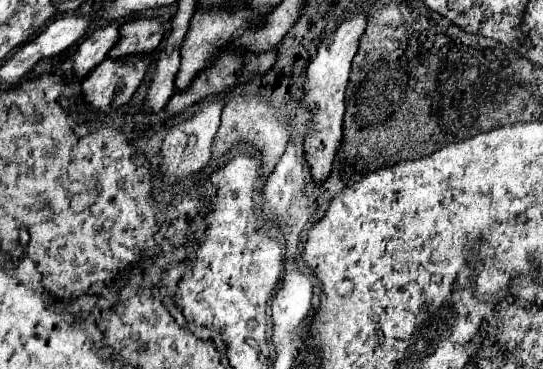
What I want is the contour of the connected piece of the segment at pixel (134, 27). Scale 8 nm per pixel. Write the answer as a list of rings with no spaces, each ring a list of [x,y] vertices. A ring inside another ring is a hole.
[[[137,18],[121,24],[121,38],[109,52],[109,58],[123,58],[131,54],[153,52],[163,40],[163,26],[157,18]]]

